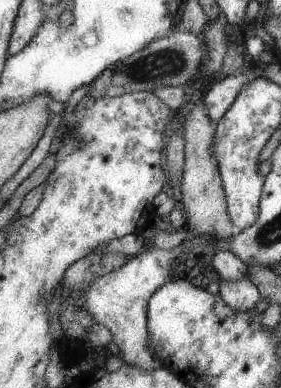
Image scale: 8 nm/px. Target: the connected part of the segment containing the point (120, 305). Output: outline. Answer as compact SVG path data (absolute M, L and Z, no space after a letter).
M182 246L170 249L155 249L139 252L119 268L97 277L83 293L82 309L97 324L103 324L112 335L112 340L122 352L122 362L144 371L154 371L162 366L160 358L148 344L146 308L150 296L169 280L170 263L181 254Z

